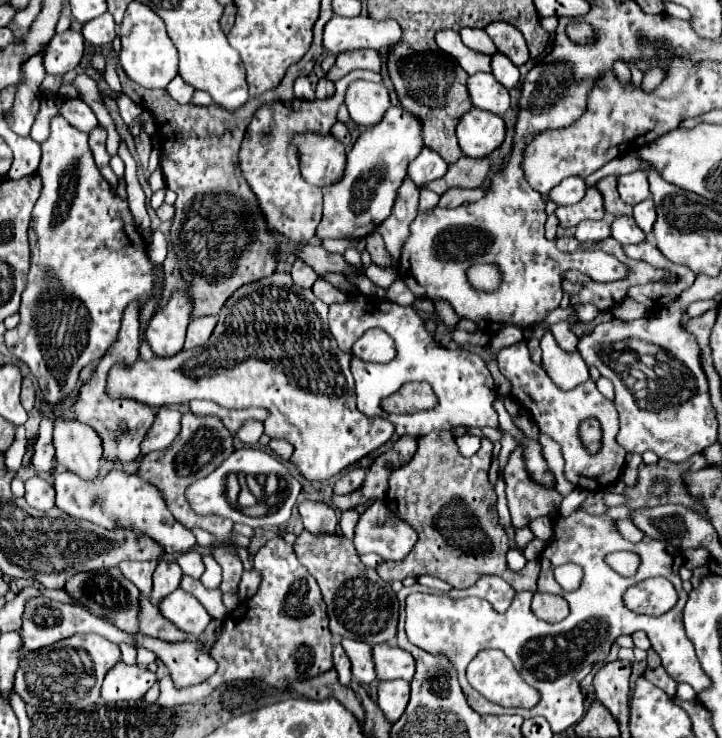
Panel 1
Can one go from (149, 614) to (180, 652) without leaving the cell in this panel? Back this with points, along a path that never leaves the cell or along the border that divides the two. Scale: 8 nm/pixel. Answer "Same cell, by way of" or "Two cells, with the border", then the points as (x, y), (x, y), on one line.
Two cells, with the border (140, 633), (150, 638), (157, 638), (163, 640), (164, 642), (171, 643), (185, 642), (186, 640), (188, 640), (189, 637)

